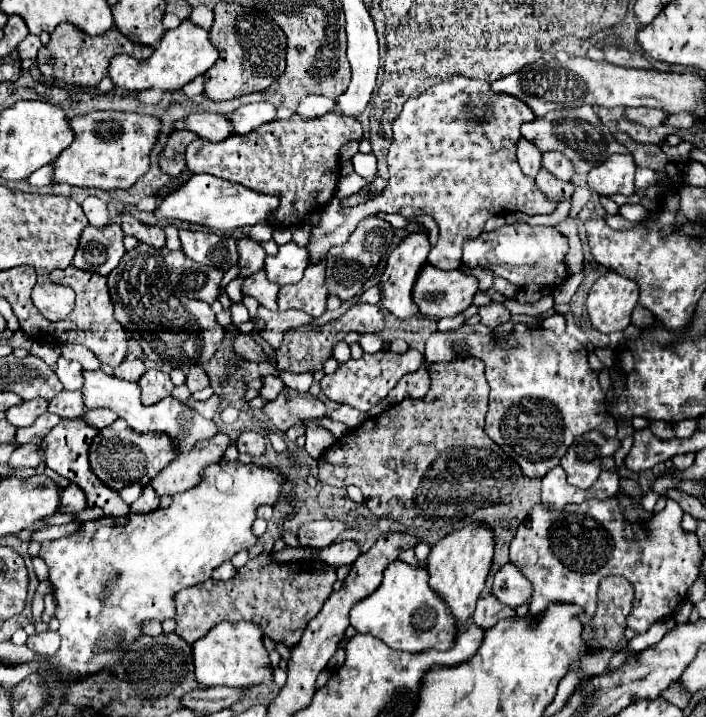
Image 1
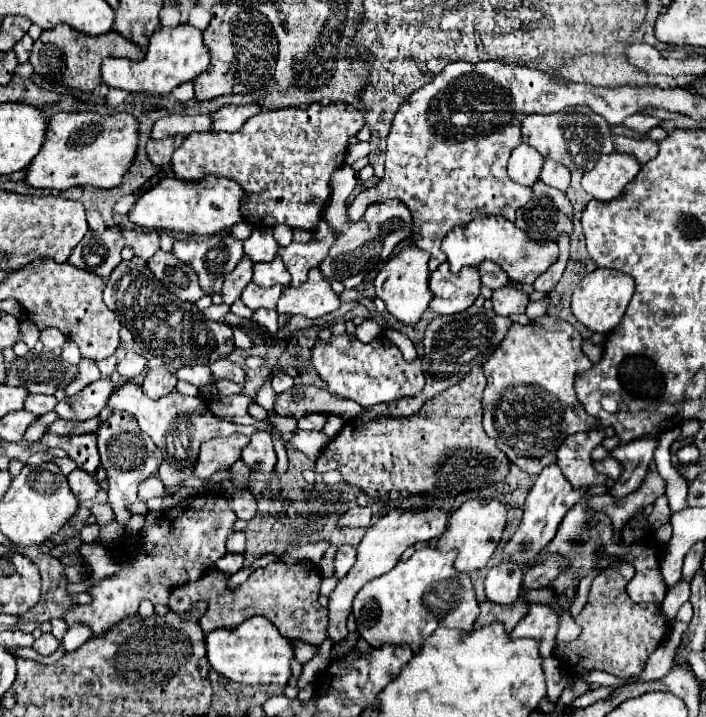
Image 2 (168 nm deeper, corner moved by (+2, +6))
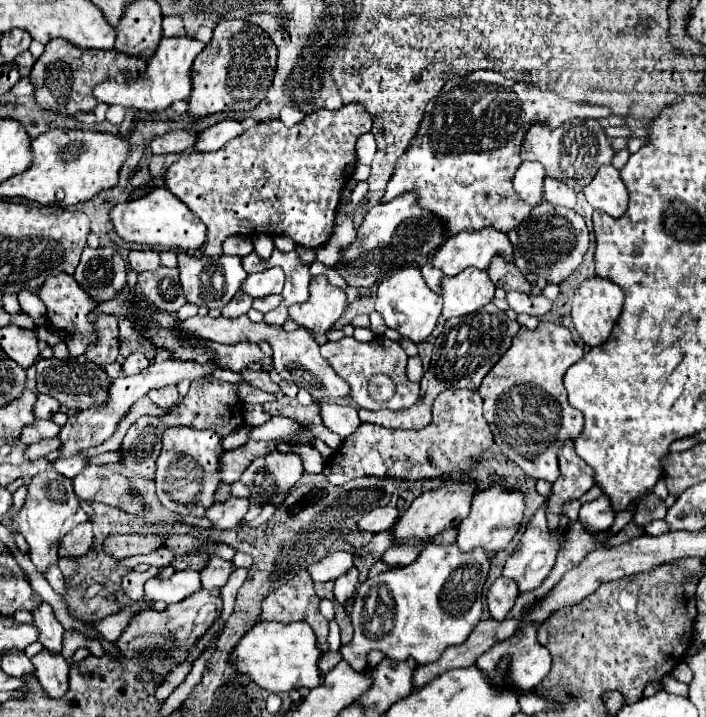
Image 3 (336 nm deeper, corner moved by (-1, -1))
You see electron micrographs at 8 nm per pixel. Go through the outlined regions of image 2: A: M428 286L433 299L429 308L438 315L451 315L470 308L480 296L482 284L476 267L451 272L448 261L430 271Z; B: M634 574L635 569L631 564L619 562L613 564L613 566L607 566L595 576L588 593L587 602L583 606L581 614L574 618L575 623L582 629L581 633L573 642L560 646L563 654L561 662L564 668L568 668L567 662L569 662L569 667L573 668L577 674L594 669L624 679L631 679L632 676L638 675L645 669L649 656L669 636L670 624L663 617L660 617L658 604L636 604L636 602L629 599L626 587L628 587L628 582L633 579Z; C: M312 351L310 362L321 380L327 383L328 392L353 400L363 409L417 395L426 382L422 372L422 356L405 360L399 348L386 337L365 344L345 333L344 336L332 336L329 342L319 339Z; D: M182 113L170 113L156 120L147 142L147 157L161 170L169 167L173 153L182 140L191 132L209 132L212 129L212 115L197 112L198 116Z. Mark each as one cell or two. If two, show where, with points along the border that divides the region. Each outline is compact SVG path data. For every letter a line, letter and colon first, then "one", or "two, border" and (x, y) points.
A: one
B: one
C: one
D: two, border (183, 137), (180, 134), (176, 134), (163, 138), (150, 138)

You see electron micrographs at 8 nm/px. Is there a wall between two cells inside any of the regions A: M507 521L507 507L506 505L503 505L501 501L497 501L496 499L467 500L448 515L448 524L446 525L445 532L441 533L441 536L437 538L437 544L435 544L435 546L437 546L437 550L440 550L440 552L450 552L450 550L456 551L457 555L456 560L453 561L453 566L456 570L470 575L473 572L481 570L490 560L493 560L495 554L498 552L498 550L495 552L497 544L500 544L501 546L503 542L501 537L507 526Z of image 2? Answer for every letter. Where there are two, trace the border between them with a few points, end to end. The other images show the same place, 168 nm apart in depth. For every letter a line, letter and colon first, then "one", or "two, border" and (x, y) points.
A: one

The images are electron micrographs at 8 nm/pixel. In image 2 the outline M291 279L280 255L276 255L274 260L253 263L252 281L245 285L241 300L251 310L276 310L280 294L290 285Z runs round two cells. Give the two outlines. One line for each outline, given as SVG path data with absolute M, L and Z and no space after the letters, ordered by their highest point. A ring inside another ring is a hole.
M276 255L274 260L253 263L252 281L261 287L267 288L274 285L287 287L291 279L280 255Z
M249 281L241 293L241 300L245 306L251 308L251 310L257 308L276 310L280 294L283 290L284 287L281 287L281 285L265 288L255 284L253 281Z

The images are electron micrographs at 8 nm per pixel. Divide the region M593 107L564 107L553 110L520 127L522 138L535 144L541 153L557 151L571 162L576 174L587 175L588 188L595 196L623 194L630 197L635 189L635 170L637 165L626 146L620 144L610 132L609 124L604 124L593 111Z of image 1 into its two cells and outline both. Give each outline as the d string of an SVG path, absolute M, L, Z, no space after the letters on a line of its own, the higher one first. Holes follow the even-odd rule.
M584 104L584 106L560 108L542 117L535 117L533 121L521 125L522 138L535 144L541 153L557 151L564 154L576 174L586 175L612 155L629 153L627 147L617 142L610 132L609 124L604 124L593 110L592 106Z
M630 153L612 155L586 174L588 188L597 198L615 194L630 197L636 191L636 168L637 165Z

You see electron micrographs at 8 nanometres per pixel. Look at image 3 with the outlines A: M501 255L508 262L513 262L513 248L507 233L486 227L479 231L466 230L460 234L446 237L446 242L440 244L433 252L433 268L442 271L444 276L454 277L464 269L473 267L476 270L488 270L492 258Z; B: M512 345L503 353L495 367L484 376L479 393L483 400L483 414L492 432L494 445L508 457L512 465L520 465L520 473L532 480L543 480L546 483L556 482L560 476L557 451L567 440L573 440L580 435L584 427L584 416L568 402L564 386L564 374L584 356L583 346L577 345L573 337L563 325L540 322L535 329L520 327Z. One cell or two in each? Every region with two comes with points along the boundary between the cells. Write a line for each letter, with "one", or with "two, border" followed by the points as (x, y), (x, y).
A: one
B: one

